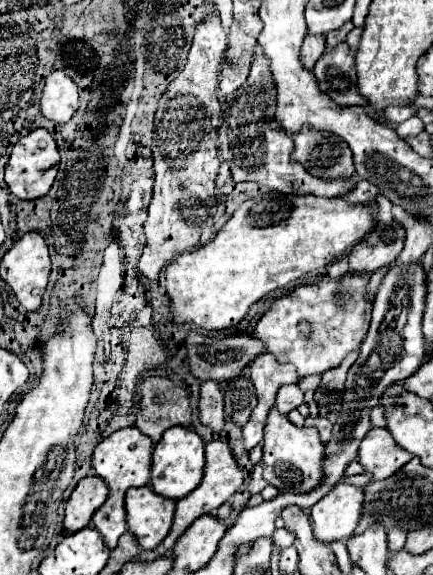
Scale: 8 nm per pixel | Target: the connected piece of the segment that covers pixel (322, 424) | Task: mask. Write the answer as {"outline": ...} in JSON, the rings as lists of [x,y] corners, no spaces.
{"outline":[[[308,416],[305,418],[304,426],[306,427],[316,427],[321,433],[323,433],[323,443],[327,443],[329,441],[329,437],[331,437],[331,431],[329,431],[329,435],[327,435],[327,428],[331,430],[332,423],[329,419]]]}

